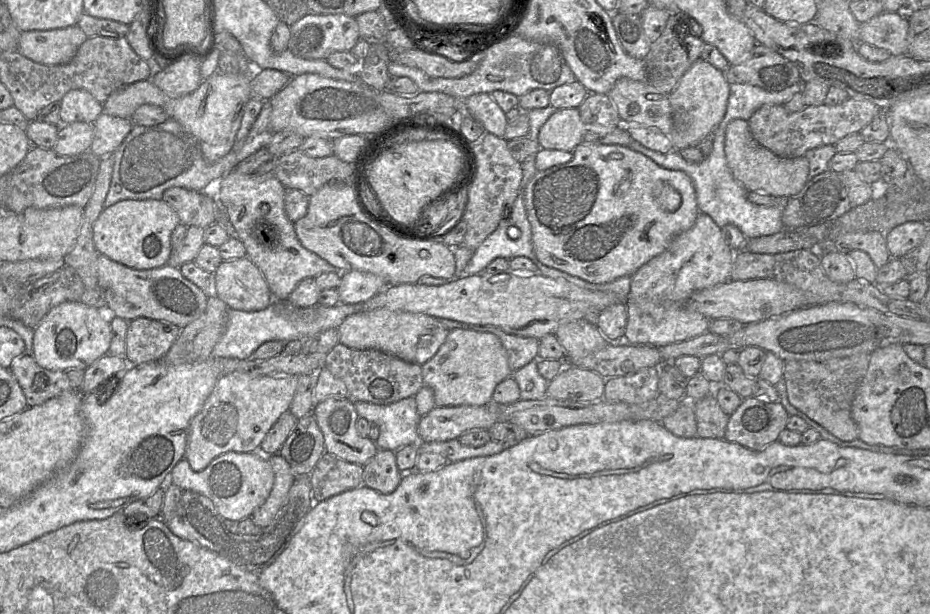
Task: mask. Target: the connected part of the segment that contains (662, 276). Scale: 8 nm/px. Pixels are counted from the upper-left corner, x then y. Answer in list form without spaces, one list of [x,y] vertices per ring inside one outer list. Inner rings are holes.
[[[699,212],[690,229],[676,236],[666,250],[631,276],[630,292],[625,301],[628,321],[624,342],[662,347],[709,331],[712,320],[688,308],[686,300],[695,291],[730,280],[735,254],[711,216]]]

